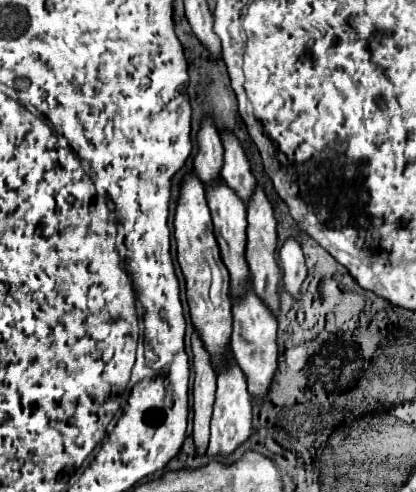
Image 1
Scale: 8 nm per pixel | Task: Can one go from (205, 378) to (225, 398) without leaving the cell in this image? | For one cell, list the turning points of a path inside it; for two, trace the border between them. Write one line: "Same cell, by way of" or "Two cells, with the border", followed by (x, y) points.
Two cells, with the border (206, 453), (209, 446), (209, 439), (211, 436), (210, 420), (212, 417), (213, 405), (215, 402), (215, 393), (217, 390), (217, 375)

